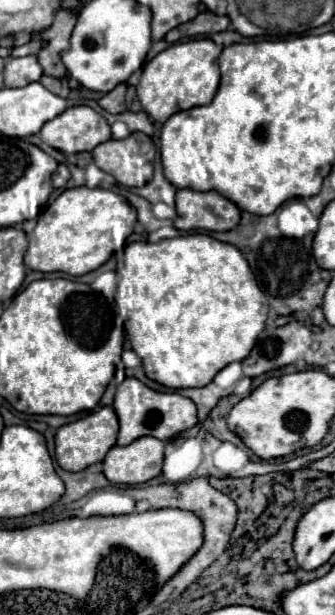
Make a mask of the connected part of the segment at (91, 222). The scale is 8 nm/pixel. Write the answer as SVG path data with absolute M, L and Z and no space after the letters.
M73 187L65 189L47 209L39 215L39 221L29 235L29 249L25 253L25 265L33 271L53 273L61 271L67 275L85 275L89 271L99 269L111 255L113 255L113 239L111 239L111 225L115 223L115 215L135 213L129 201L109 189L87 189L87 187Z

